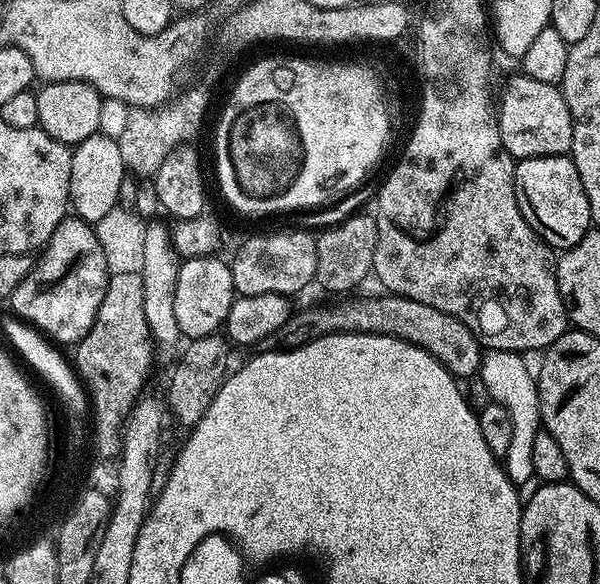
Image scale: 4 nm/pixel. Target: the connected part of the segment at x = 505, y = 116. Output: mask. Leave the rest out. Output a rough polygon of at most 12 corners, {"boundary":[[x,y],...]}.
{"boundary":[[517,75],[496,118],[514,156],[570,153],[574,117],[558,85]]}

